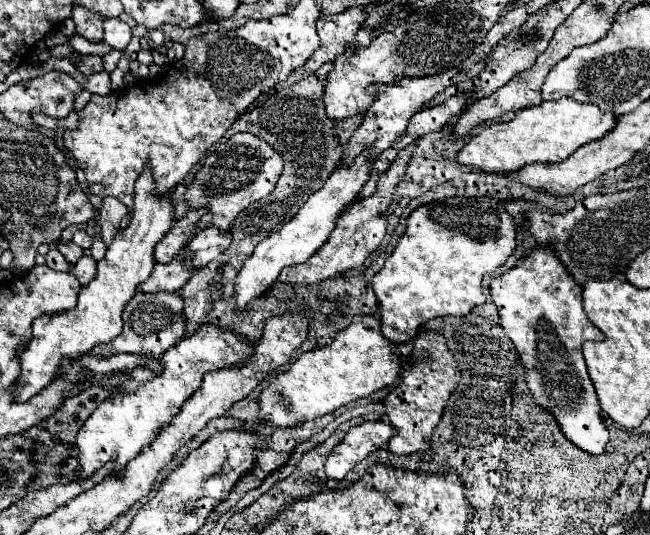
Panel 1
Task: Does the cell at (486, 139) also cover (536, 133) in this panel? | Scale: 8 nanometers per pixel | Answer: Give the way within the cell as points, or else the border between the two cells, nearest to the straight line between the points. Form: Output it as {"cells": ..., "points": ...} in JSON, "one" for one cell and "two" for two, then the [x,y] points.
{"cells":"one","points":[[501,146]]}

